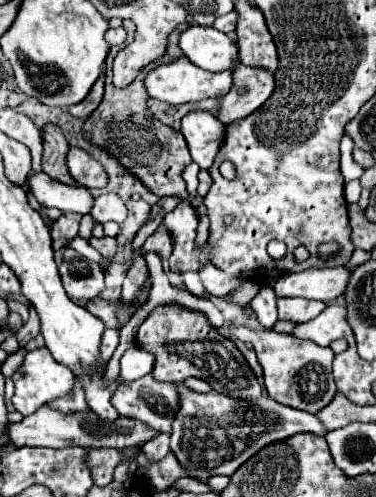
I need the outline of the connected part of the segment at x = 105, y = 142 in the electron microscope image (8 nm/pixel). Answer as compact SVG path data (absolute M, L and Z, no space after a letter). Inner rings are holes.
M124 19L122 26L127 31L127 39L120 46L111 47L109 50L105 60L105 97L103 97L101 105L91 113L91 117L83 123L83 133L85 133L85 137L93 145L101 147L111 157L115 157L125 167L125 171L135 175L157 197L179 197L179 201L187 201L189 193L187 193L185 181L181 177L181 171L185 169L185 165L191 163L187 141L185 141L185 137L179 131L163 125L161 121L157 121L149 113L149 107L147 107L149 93L147 93L147 89L143 85L143 79L145 79L147 71L161 64L173 63L175 59L183 57L181 47L179 47L179 36L188 28L189 24L184 22L171 33L171 37L169 37L169 51L167 51L165 57L160 57L147 65L147 67L144 67L141 73L139 73L139 77L129 87L117 89L112 82L113 60L119 51L133 42L136 30L135 24L129 19ZM157 139L161 141L161 155L159 157L157 157Z

